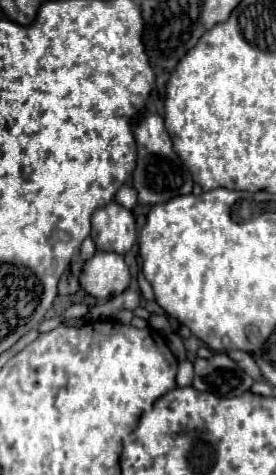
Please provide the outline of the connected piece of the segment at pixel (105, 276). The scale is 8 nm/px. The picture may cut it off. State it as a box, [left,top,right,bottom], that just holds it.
[81,252,131,298]

